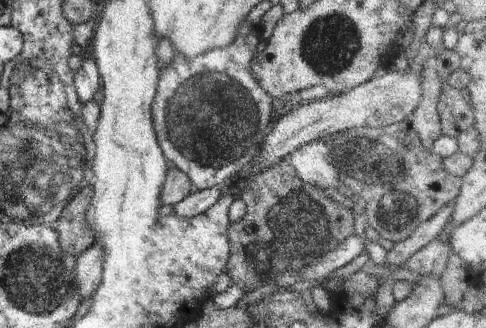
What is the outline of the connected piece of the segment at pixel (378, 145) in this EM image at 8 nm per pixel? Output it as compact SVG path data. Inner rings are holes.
M405 119L387 127L378 126L378 130L374 132L368 126L355 129L342 131L337 136L326 139L331 146L332 166L338 170L335 181L340 180L355 196L364 198L368 224L382 238L396 244L406 240L420 224L431 219L435 212L450 204L459 195L463 177L446 172L441 164L442 157L421 146L418 139L410 133L409 120Z

